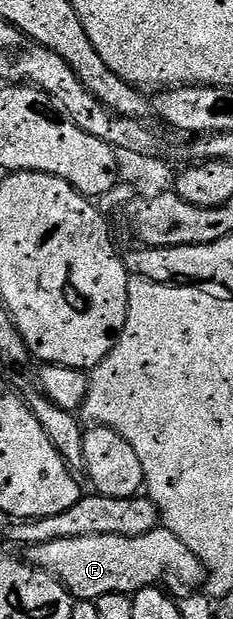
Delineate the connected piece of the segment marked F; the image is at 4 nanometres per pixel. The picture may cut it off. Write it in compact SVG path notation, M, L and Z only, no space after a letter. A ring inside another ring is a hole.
M163 529L142 537L91 535L50 541L27 548L26 559L31 566L59 579L76 601L94 601L102 597L102 593L135 593L144 587L163 584L163 579L173 579L188 587L184 589L196 589L202 583L200 559L194 557L194 553L190 553L174 533Z

